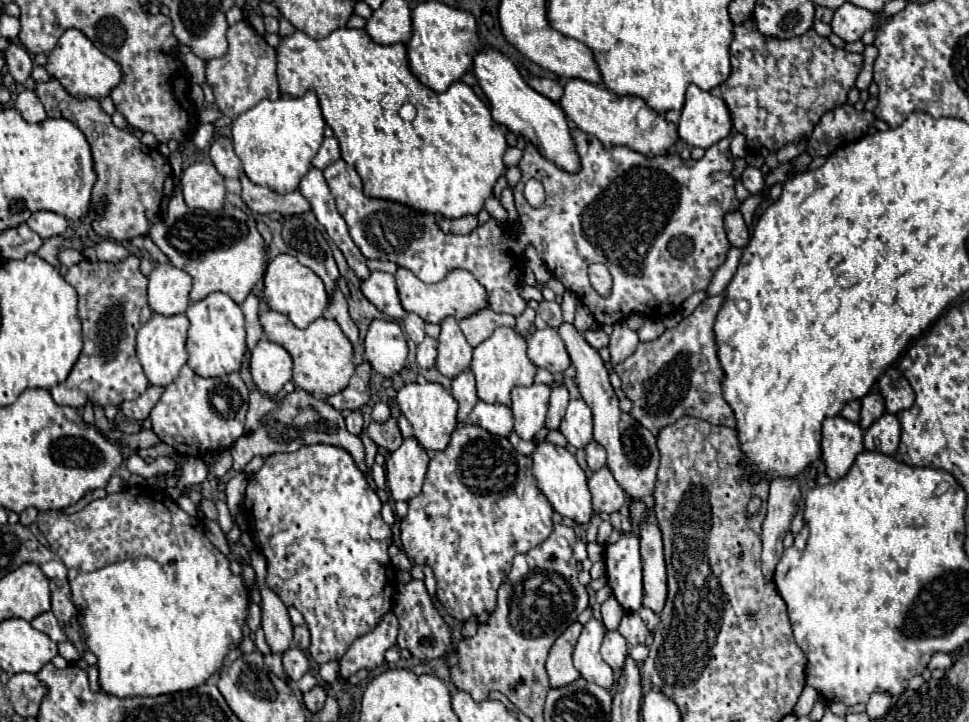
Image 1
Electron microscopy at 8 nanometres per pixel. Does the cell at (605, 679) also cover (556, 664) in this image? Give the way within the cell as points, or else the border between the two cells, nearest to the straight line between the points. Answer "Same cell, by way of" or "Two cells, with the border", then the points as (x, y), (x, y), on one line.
Two cells, with the border (582, 677), (579, 670), (575, 668), (572, 657), (575, 649), (575, 644), (577, 644), (577, 640), (579, 639), (579, 636), (581, 635), (584, 626)

